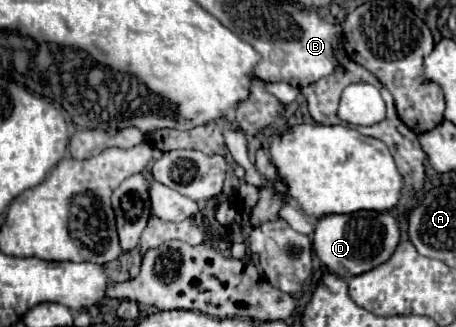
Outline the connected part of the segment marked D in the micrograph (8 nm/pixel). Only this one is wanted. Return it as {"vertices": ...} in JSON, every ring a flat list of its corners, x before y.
{"vertices":[[390,213,368,215,326,215,318,219,314,231,314,251,320,261,340,275,344,281,350,281,356,275,372,271,380,263,386,263,400,243,400,223]]}

